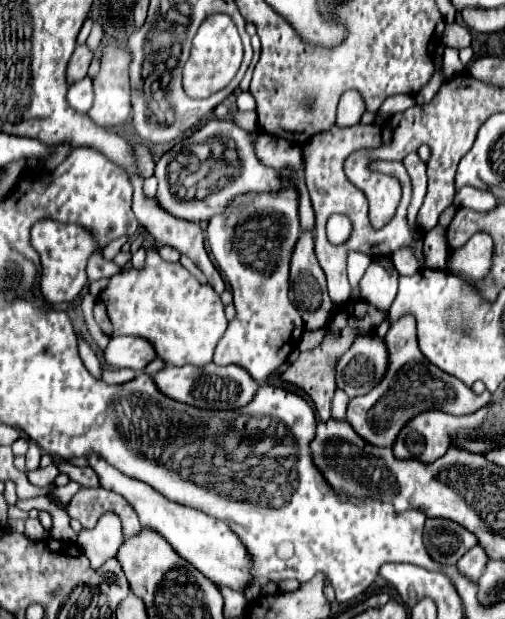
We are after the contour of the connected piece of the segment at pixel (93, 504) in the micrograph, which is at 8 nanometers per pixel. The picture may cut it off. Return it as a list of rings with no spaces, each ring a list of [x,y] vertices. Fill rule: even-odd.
[[[81,489],[65,505],[65,511],[71,519],[77,519],[83,527],[93,527],[105,511],[113,511],[123,521],[125,539],[137,533],[137,529],[141,529],[135,509],[121,495],[107,489]]]

